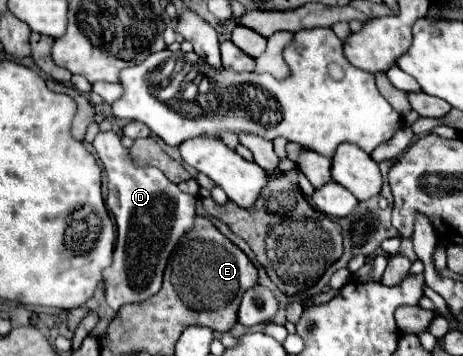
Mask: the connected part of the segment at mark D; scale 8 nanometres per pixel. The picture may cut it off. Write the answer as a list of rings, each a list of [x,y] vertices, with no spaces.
[[[99,132],[93,140],[109,180],[107,210],[117,224],[113,262],[103,270],[105,302],[119,310],[123,304],[145,302],[161,288],[163,270],[179,238],[193,226],[197,200],[181,192],[167,176],[153,166],[135,166],[127,148],[115,132]]]

